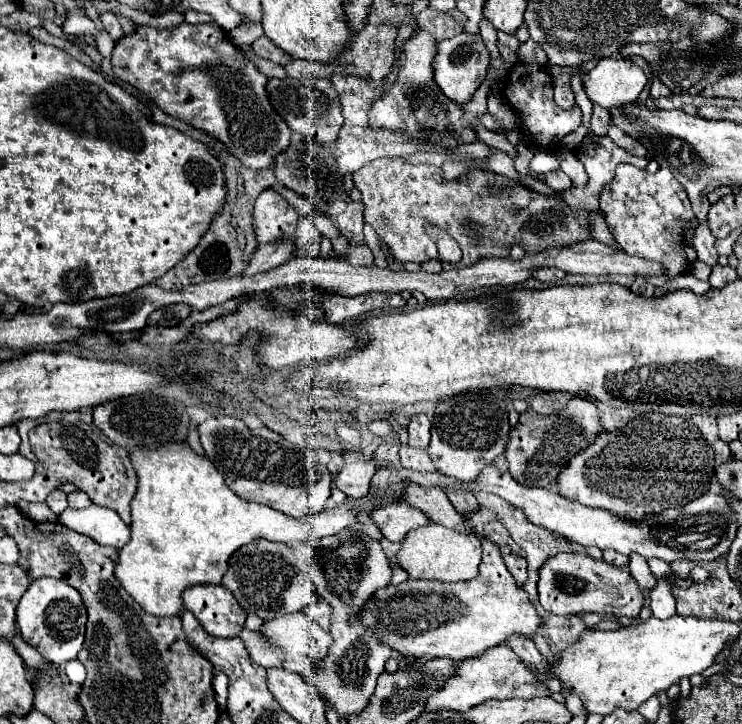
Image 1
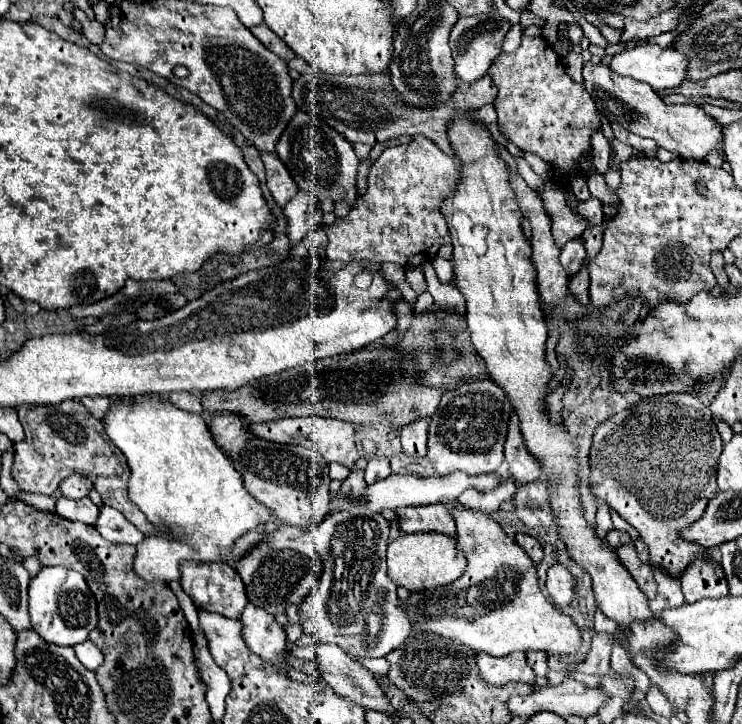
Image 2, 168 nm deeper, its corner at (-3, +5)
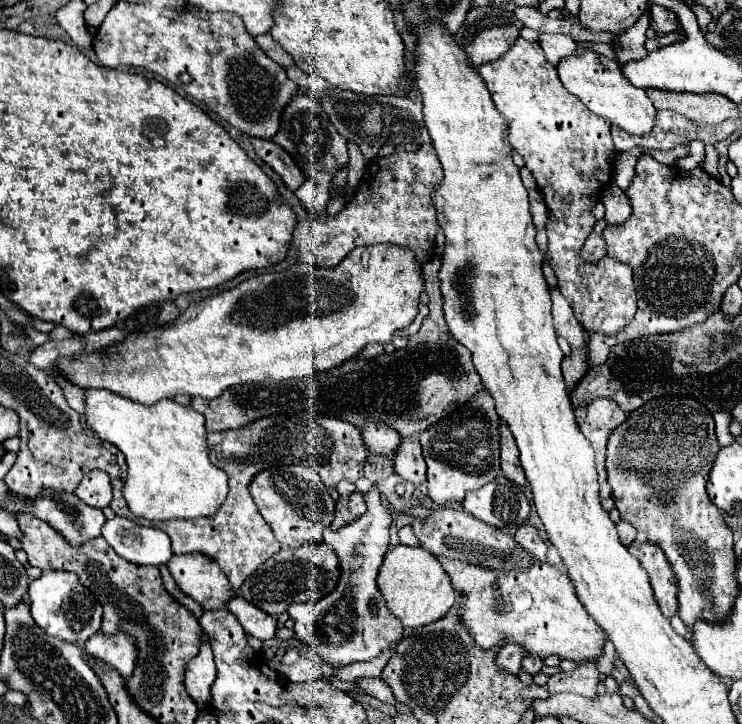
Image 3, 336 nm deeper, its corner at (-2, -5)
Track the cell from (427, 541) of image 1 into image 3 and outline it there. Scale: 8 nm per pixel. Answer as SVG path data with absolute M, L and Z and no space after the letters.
M402 544L392 548L384 556L384 562L380 566L378 588L388 602L388 610L402 620L404 628L432 624L456 604L456 592L452 588L450 576L446 574L438 558L422 548L408 548Z

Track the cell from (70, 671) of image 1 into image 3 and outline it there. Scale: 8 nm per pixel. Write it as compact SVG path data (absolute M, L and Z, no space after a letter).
M98 632L94 634L94 638L86 642L84 648L92 660L110 666L122 678L130 678L130 672L134 670L134 662L136 662L136 650L132 638L120 632L114 636L104 636L102 632Z

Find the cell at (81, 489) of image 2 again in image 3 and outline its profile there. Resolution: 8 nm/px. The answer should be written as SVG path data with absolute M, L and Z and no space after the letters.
M92 470L88 472L82 482L78 484L76 492L74 492L84 504L92 506L92 508L106 508L110 504L112 498L112 486L110 486L110 478L104 472Z

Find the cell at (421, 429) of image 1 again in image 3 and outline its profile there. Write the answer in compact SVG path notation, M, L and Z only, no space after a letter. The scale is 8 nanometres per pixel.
M406 438L394 454L394 472L406 482L422 484L426 480L426 462L416 438Z

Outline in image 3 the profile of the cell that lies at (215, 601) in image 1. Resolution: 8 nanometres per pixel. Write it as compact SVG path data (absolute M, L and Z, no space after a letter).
M172 556L168 568L178 588L194 602L198 602L204 610L220 610L228 600L236 596L226 574L208 556Z

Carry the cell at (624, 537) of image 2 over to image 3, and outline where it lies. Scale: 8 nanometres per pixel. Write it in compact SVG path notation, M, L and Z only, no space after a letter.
M620 520L620 522L616 524L616 528L618 528L620 542L622 542L624 546L630 546L630 544L634 542L634 538L636 538L636 530L634 530L628 522L624 522L624 520Z

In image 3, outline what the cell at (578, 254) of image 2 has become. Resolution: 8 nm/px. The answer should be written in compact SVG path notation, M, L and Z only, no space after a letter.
M590 234L580 250L580 258L584 262L598 262L600 258L604 258L604 254L606 254L606 246L604 246L602 238L596 234Z

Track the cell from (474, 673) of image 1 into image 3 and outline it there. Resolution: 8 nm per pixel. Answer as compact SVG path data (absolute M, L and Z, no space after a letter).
M504 646L504 648L496 654L496 666L498 666L504 674L514 674L514 676L518 676L520 664L522 664L522 650L518 650L518 646Z

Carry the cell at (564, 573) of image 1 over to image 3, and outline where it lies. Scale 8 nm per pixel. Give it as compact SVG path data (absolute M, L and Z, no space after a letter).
M644 542L644 546L630 544L630 554L640 560L642 568L648 572L650 586L654 590L654 598L666 618L674 616L678 610L676 600L676 586L674 586L674 572L670 570L670 564L666 562L662 550L658 546Z

